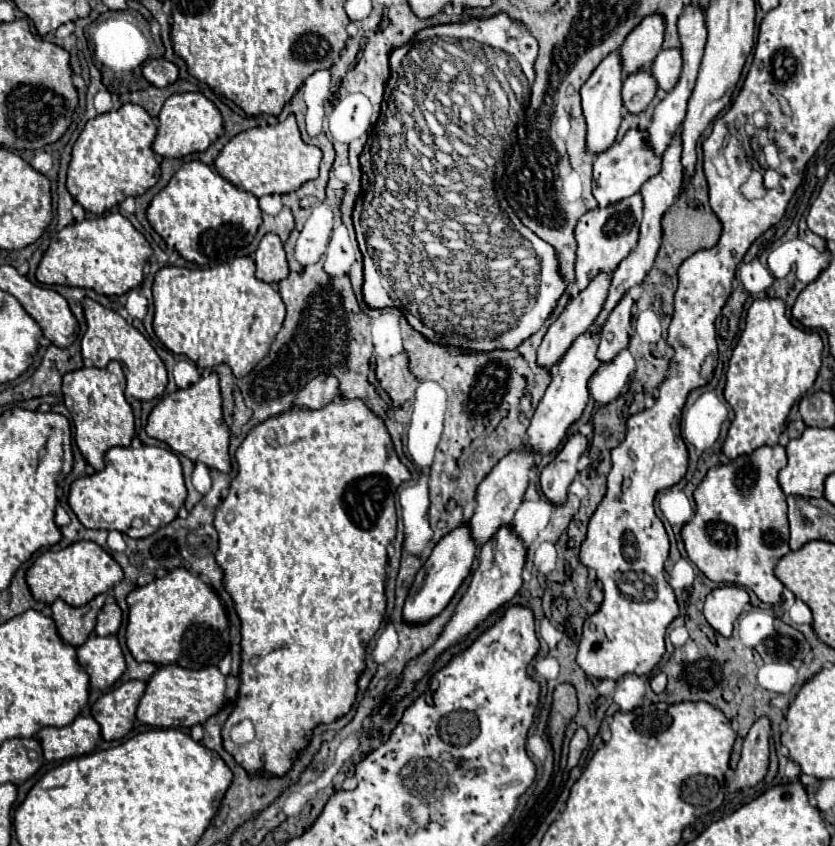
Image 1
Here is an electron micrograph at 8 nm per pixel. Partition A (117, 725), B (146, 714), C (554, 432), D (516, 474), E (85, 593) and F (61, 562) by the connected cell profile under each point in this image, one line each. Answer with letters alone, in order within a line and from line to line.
A
B
C
D
E F

